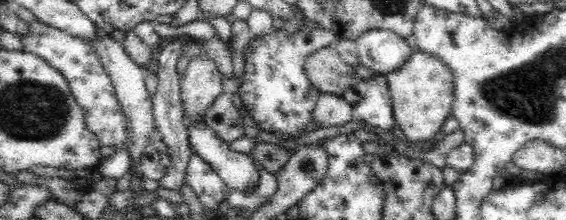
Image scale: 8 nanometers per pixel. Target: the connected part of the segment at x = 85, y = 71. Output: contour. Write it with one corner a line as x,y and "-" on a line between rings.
39,21
28,27
28,33
23,35
22,40
23,51
37,55
66,79
76,102
83,108
87,129
99,139
100,144
121,147
125,143
126,116
118,102
112,79
101,64
94,45
82,41
82,38
75,37
66,30

